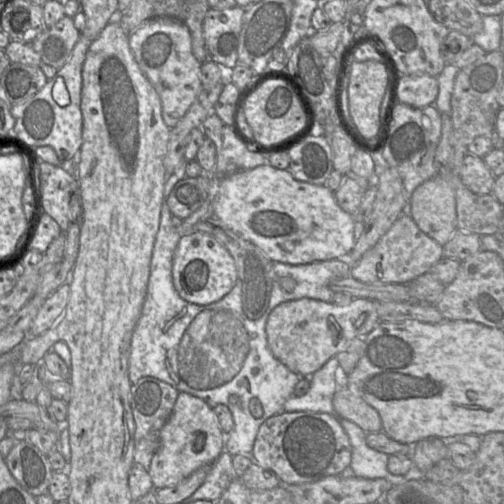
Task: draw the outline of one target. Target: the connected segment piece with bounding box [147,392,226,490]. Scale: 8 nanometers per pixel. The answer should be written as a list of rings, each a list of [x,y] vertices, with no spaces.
[[[179,392],[172,413],[160,431],[159,447],[147,470],[153,487],[171,487],[198,468],[213,464],[224,449],[224,432],[213,409],[202,399]]]

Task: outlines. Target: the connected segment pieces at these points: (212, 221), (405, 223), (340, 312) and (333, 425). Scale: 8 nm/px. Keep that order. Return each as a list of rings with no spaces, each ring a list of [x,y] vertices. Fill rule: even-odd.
[[[210,217],[206,220],[197,222],[194,226],[195,231],[203,231],[218,240],[234,258],[235,265],[238,272],[238,278],[242,281],[242,306],[245,315],[251,319],[256,320],[260,318],[267,310],[270,301],[273,282],[277,280],[281,287],[287,292],[291,292],[296,282],[291,277],[276,278],[273,271],[273,261],[257,245],[242,238],[216,217]]]
[[[403,212],[380,240],[350,270],[350,276],[365,283],[408,283],[428,272],[443,257],[443,246],[422,232],[408,212]]]
[[[311,298],[290,300],[276,306],[268,317],[268,346],[273,355],[291,371],[300,377],[308,377],[354,339],[366,336],[379,321],[376,300],[372,299],[355,298],[344,306]]]
[[[282,412],[259,428],[251,452],[253,462],[272,470],[281,484],[298,485],[340,475],[351,463],[351,444],[341,424],[322,412]]]

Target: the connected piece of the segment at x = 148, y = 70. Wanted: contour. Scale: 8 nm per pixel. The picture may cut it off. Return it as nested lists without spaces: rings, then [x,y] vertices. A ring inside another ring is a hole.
[[[153,18],[130,33],[128,41],[137,64],[161,99],[165,124],[170,129],[175,127],[202,89],[199,79],[201,63],[192,53],[188,27],[177,19]]]

